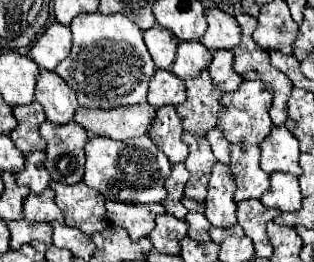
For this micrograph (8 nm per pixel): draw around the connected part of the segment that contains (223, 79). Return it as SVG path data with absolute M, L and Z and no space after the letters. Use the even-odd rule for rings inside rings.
M216 51L214 53L214 59L208 67L208 73L214 81L214 85L222 91L222 93L228 93L228 91L236 91L238 85L242 83L242 79L234 73L232 69L232 51Z

